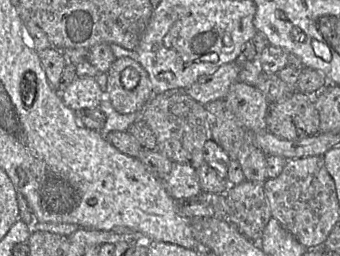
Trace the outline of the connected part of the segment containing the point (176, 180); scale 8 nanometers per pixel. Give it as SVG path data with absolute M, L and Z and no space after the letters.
M173 163L170 173L160 179L175 200L190 198L202 192L196 169L188 164Z

